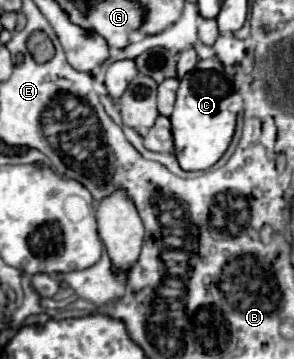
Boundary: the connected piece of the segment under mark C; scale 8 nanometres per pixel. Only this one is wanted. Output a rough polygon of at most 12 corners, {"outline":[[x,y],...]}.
{"outline":[[216,58],[180,80],[170,122],[182,170],[208,170],[236,128]]}

